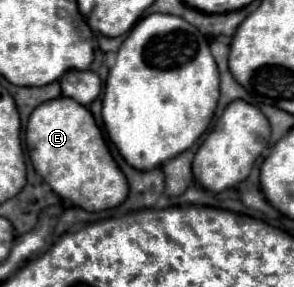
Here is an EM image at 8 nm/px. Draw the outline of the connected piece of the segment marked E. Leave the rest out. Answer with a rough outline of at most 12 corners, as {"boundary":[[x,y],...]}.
{"boundary":[[60,96],[28,120],[52,190],[88,212],[128,196],[92,112]]}

